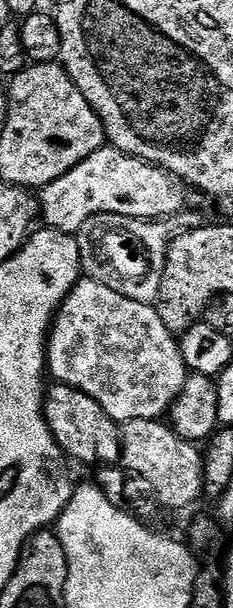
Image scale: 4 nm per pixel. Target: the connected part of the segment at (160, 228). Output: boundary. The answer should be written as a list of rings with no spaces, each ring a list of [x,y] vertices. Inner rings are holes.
[[[188,213],[179,215],[180,226],[176,220],[141,220],[117,214],[95,214],[75,235],[83,273],[106,284],[106,288],[114,288],[114,292],[122,292],[122,296],[130,296],[130,300],[155,303],[160,296],[168,243],[181,231],[196,230],[202,225],[202,218]]]

